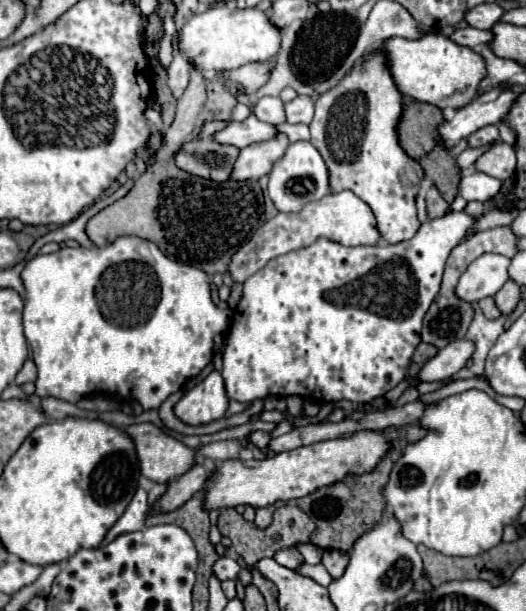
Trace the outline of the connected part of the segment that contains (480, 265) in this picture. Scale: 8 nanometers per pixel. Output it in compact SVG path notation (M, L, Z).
M484 253L464 271L456 285L456 297L468 303L476 303L484 297L492 297L506 281L510 259L496 253Z

